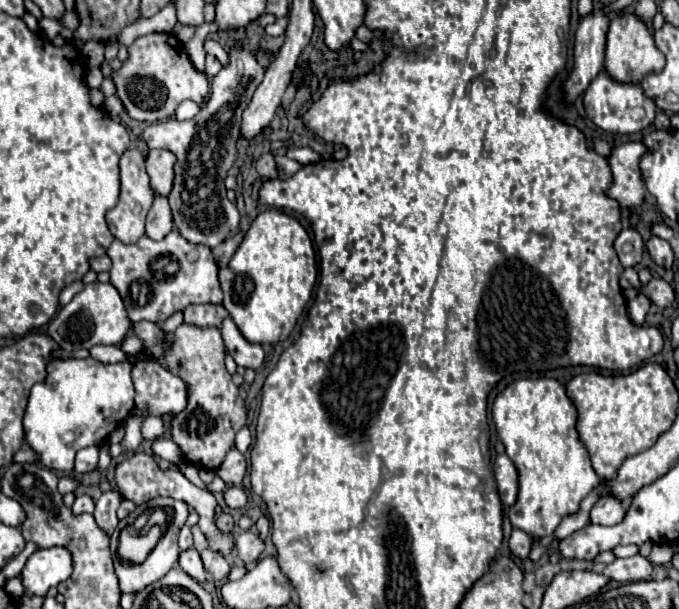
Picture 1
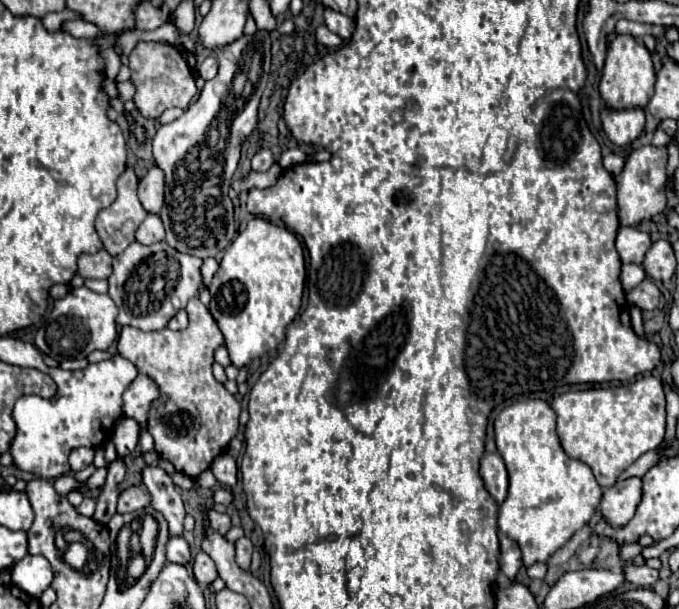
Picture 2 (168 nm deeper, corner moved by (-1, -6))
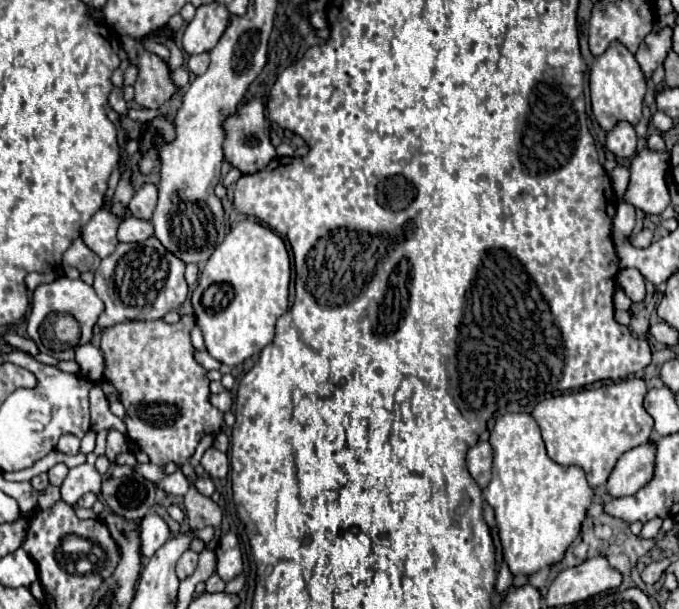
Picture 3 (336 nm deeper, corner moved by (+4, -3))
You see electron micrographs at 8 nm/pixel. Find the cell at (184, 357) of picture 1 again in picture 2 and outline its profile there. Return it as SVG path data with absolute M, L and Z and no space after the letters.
M199 298L187 304L189 326L185 330L155 330L143 332L133 326L123 326L117 338L117 350L123 358L137 366L139 374L151 378L161 390L161 398L149 408L147 430L153 436L155 450L161 458L173 464L177 472L197 478L211 462L225 452L231 438L239 430L239 402L211 374L213 352L223 344L223 334L217 328L207 306Z

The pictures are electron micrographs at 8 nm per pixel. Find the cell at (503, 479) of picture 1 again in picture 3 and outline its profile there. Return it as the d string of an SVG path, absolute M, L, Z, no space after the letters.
M486 441L476 443L470 451L468 451L468 471L474 477L474 481L486 489L492 477L492 447Z

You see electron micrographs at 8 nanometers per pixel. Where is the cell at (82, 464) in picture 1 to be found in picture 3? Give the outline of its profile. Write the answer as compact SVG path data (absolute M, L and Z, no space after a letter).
M62 435L56 449L62 451L62 453L66 453L66 455L78 455L78 451L80 451L80 439L74 437L74 435Z

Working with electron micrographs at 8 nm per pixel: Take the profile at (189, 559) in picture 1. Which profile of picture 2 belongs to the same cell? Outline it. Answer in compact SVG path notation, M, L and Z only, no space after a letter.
M169 536L169 542L165 546L165 556L169 562L175 564L187 564L191 560L191 552L189 552L189 544L185 542L185 538L181 536Z

